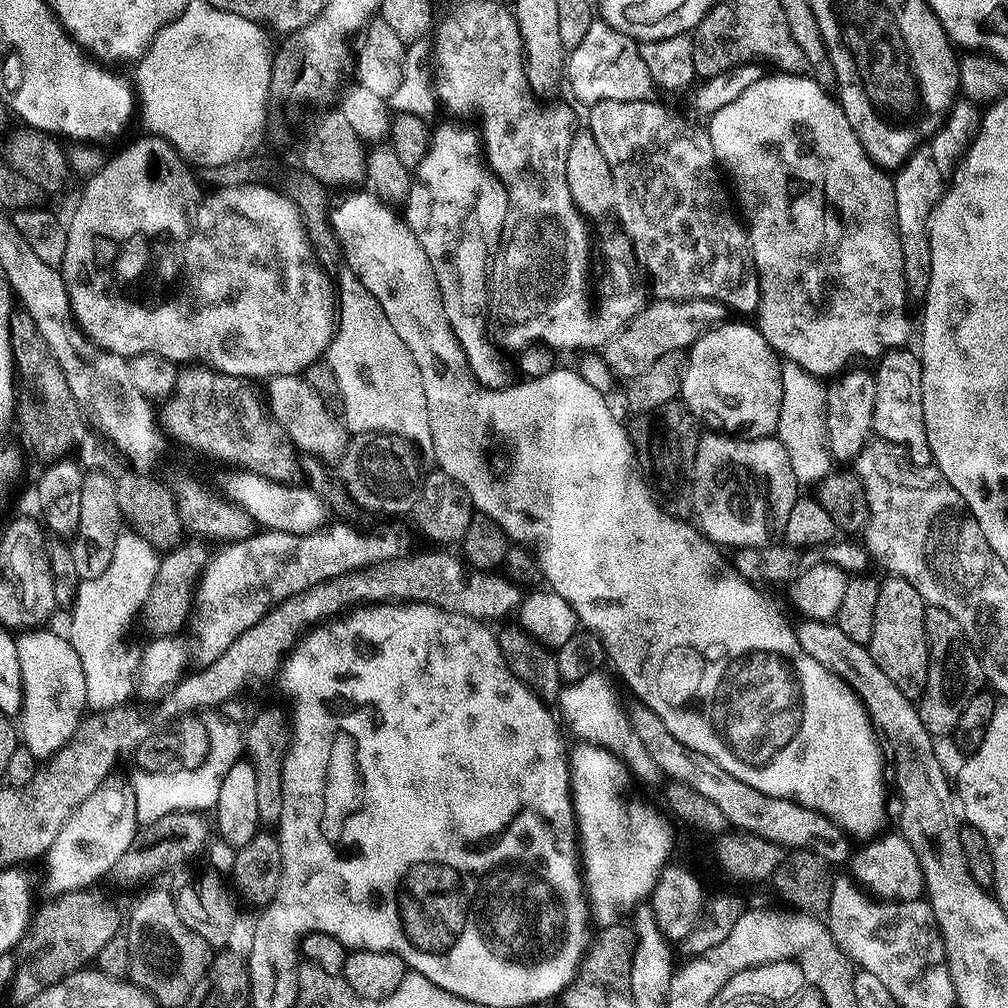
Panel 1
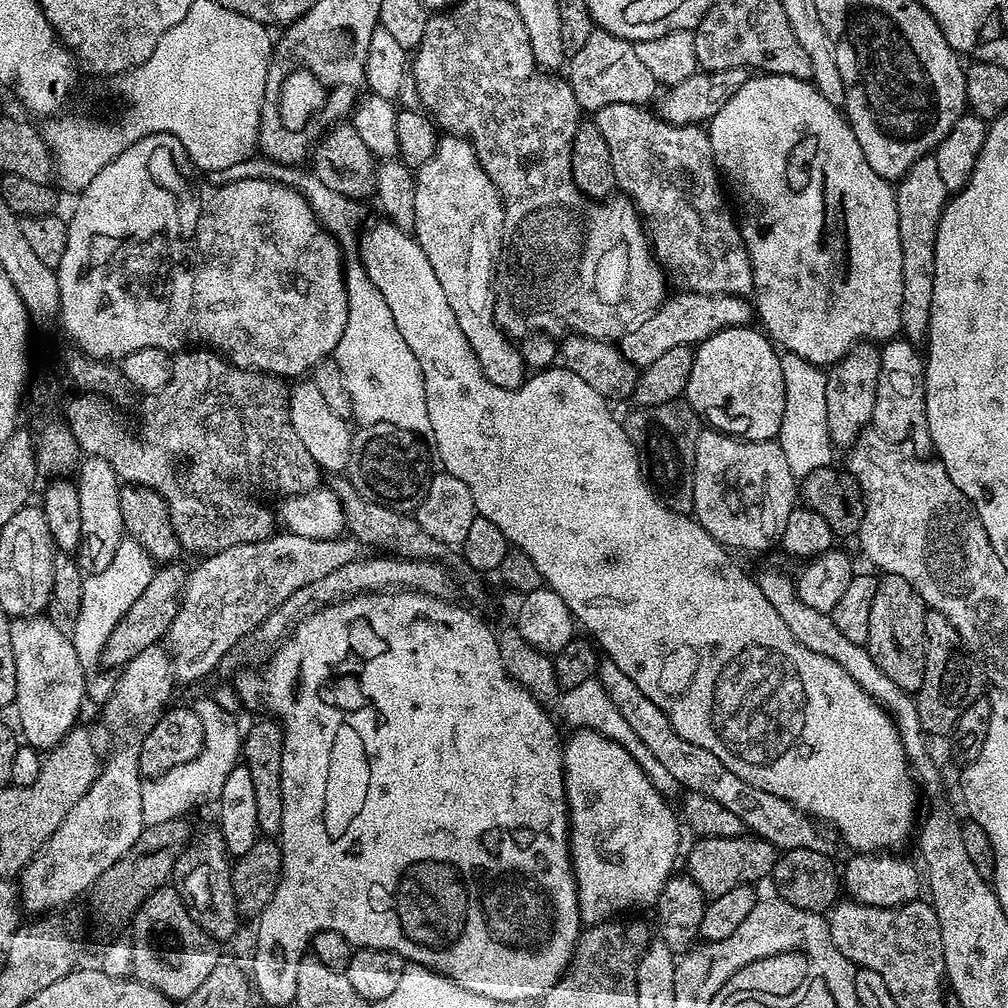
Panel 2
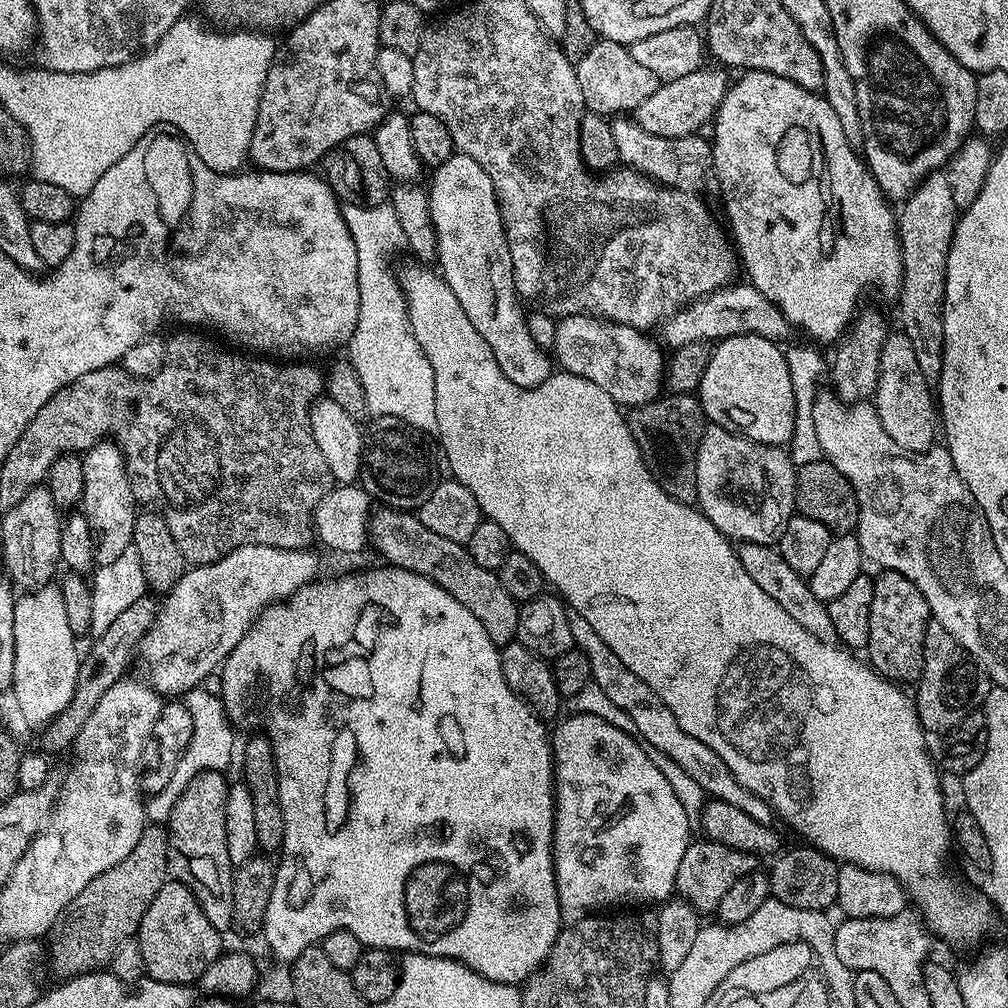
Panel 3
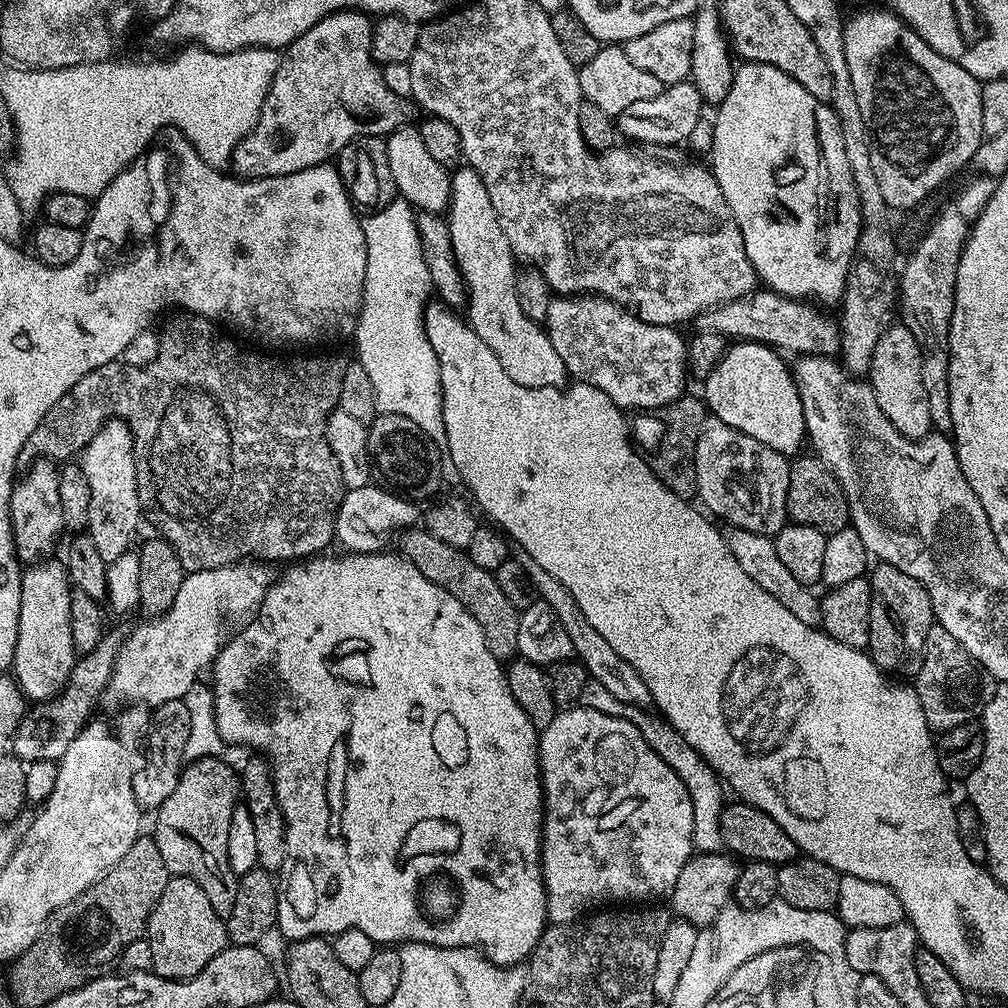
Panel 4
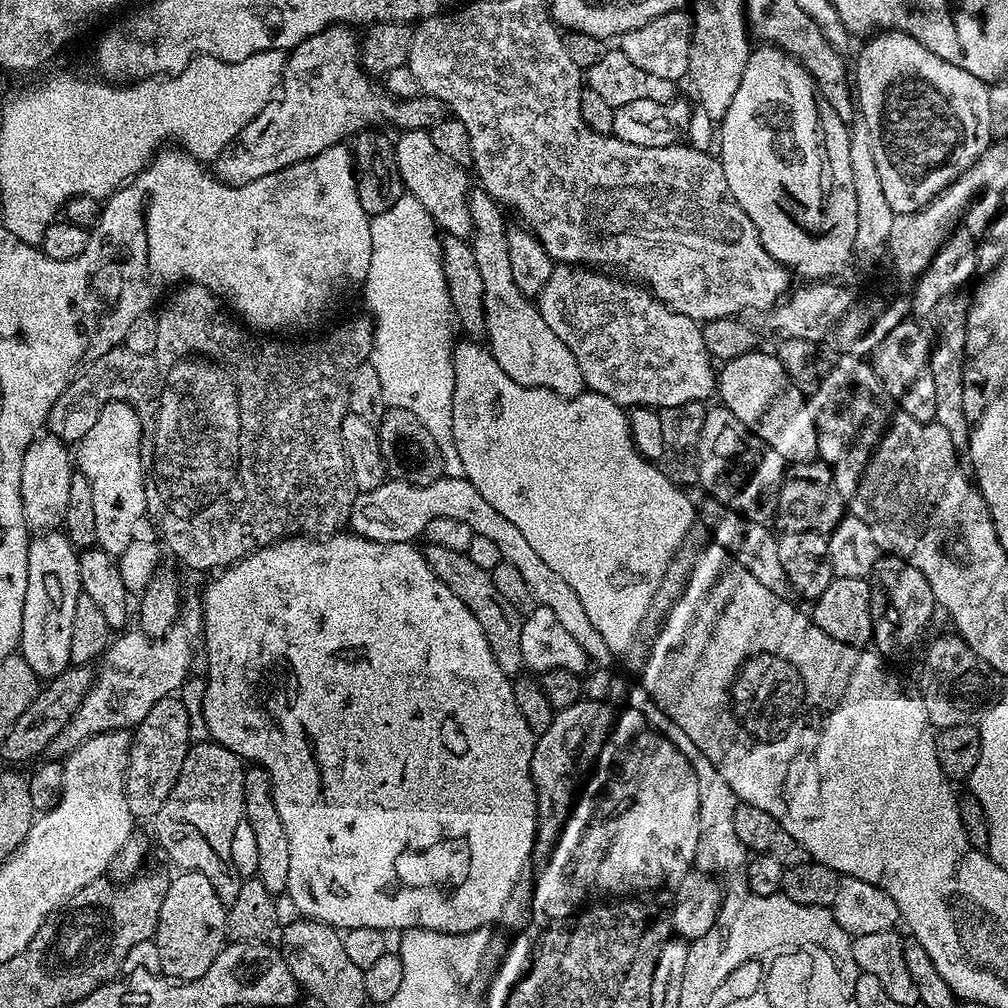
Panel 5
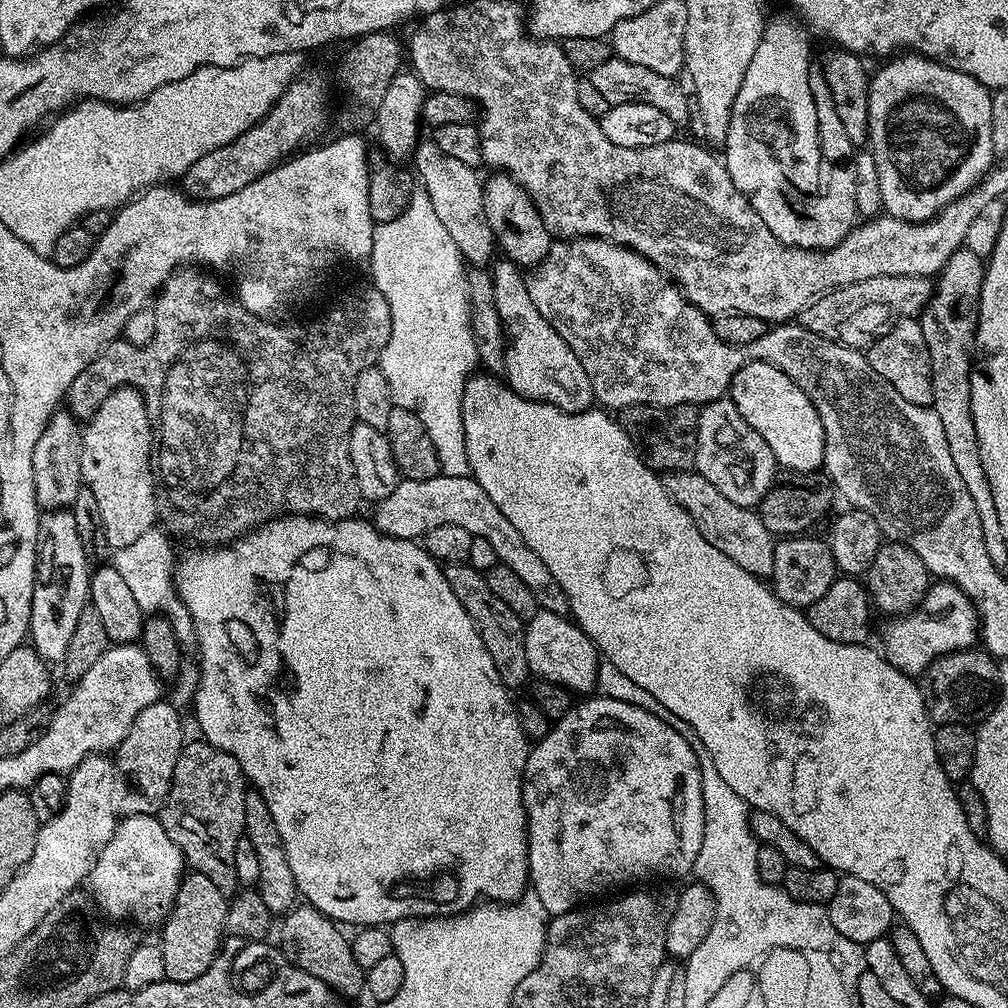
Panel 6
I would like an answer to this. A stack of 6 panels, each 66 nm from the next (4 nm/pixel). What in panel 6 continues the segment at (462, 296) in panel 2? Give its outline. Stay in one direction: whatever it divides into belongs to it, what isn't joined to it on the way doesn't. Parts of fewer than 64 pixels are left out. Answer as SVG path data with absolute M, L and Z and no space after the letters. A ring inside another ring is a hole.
M507 258L497 259L491 265L490 273L494 286L494 304L504 325L507 348L504 354L503 379L527 400L541 400L564 412L587 412L593 407L594 397L590 378L582 370L582 362L574 358L574 350L566 346L562 334L538 314L538 306L530 298L525 273L515 262Z

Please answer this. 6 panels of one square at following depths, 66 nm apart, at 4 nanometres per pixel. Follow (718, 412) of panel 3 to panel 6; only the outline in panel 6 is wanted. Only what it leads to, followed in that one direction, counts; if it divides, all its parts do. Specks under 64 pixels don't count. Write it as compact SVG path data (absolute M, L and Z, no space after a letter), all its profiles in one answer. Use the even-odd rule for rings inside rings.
M752 360L742 365L734 374L730 389L730 398L734 406L738 406L738 414L762 434L766 446L774 454L777 465L788 472L819 472L824 466L824 427L822 418L818 418L818 410L810 402L810 398L782 370L761 360Z

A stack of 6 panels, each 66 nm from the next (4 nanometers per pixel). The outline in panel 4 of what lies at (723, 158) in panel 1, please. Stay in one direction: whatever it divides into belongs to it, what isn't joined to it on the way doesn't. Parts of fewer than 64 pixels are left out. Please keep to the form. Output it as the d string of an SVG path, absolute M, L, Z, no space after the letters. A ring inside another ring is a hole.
M741 63L732 75L732 86L726 98L721 100L716 112L716 125L712 128L712 161L710 167L738 226L742 230L742 238L750 262L754 266L757 277L764 280L769 289L782 296L790 296L798 300L817 302L816 300L839 301L844 295L844 284L848 281L848 272L851 270L856 247L860 241L862 217L860 215L860 195L850 170L850 162L846 162L846 150L842 146L842 130L840 119L831 103L816 100L810 90L803 88L794 78L787 76L782 70L769 64Z

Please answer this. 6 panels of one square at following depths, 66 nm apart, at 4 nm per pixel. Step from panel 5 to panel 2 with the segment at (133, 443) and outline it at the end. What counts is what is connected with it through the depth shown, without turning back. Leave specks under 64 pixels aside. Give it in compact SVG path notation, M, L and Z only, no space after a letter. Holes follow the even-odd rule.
M84 458L80 461L74 483L78 490L78 502L82 506L82 538L78 563L81 572L93 576L106 570L106 566L114 562L114 550L118 550L118 546L126 538L120 505L122 481L110 462L99 458Z

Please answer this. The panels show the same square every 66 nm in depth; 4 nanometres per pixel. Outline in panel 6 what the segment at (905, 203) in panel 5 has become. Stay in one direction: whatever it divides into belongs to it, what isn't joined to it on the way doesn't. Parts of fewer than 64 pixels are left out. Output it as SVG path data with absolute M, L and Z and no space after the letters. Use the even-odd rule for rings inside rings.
M896 54L885 59L868 81L868 144L878 170L878 190L882 190L883 211L894 218L920 224L937 216L947 204L979 184L993 167L993 93L970 74L948 68L919 54Z

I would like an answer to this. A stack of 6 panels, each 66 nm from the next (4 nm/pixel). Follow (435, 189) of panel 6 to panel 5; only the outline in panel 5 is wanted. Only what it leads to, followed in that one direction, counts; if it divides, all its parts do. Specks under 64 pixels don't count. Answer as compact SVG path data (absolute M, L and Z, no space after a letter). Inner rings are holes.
M427 129L422 131L403 131L400 136L394 142L394 156L397 169L407 193L412 194L422 202L422 206L426 208L428 214L430 214L437 227L443 233L467 239L472 232L472 215L469 212L468 204L468 197L472 186L470 186L466 174L467 169L461 164L454 163L452 159L446 158L444 154L439 153L438 149L435 148L431 133Z

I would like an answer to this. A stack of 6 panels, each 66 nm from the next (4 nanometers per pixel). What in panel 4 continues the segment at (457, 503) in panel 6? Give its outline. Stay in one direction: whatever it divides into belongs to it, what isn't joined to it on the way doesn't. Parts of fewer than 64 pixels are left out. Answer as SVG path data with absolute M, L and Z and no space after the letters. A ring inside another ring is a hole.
M370 482L361 488L349 488L341 495L333 515L333 535L335 541L344 547L341 549L348 552L379 552L387 549L388 539L392 535L395 537L421 519L421 509L416 509L419 507L407 495L384 488L375 488L375 483ZM521 555L519 562L532 582L535 595L543 603L549 604L554 610L554 614L558 614L558 622L562 622L562 630L566 630L566 634L570 634L575 659L583 664L589 677L606 686L606 690L610 694L614 694L614 698L620 702L639 706L651 705L652 695L650 690L646 690L646 682L642 682L638 670L634 670L634 666L630 666L630 662L626 662L626 658L621 658L610 647L610 642L606 642L606 638L602 638L602 634L598 634L598 630L594 630L594 626L590 626L590 622L586 618L586 614L582 614L578 602L574 602L574 594L570 594L570 590L566 586L562 586L562 582L558 582L558 578L554 578L554 574L546 574L546 570L542 570L542 566L538 566L538 562L534 562L528 556Z

